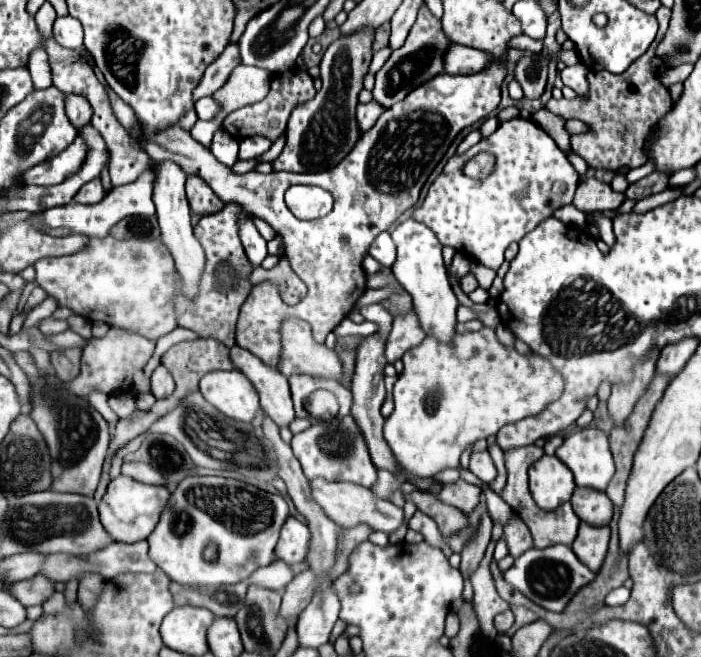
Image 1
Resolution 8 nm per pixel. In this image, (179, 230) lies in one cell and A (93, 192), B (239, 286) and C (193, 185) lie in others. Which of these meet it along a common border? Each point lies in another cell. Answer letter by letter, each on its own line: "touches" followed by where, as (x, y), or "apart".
A: apart
B: touches (202, 272)
C: touches (186, 195)

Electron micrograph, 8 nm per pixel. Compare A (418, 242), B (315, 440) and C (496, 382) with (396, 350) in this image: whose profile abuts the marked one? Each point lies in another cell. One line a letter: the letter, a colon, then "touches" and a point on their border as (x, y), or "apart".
A: touches (419, 321)
B: apart
C: touches (413, 346)

